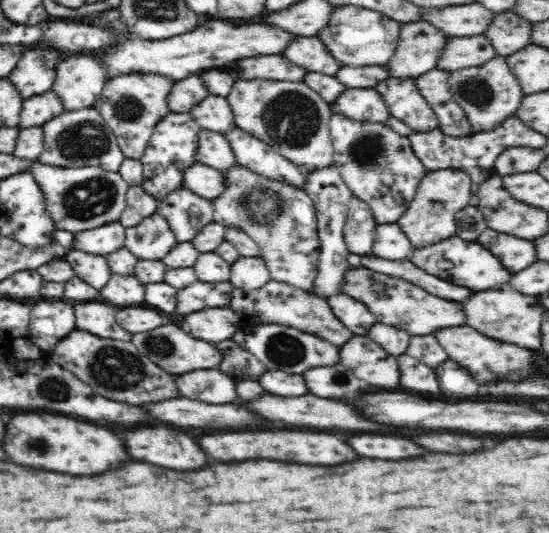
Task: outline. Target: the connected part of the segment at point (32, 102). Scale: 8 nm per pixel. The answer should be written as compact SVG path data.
M52 90L32 96L23 101L18 127L28 129L43 126L64 111L62 103Z

